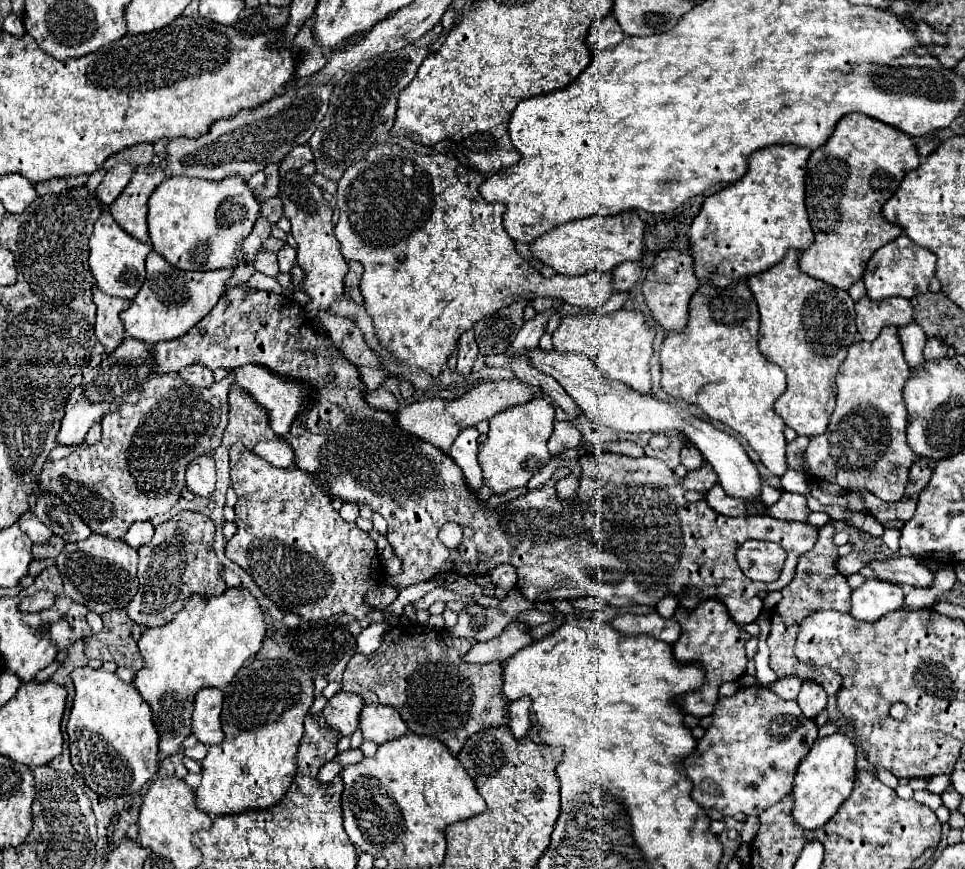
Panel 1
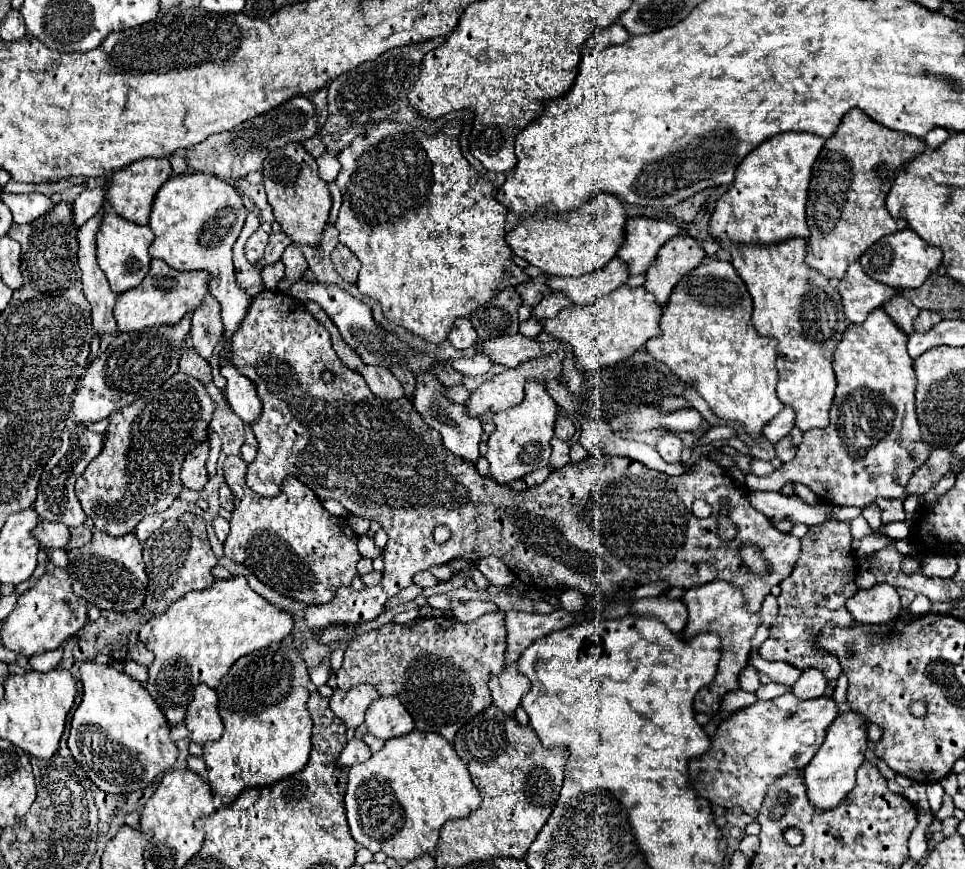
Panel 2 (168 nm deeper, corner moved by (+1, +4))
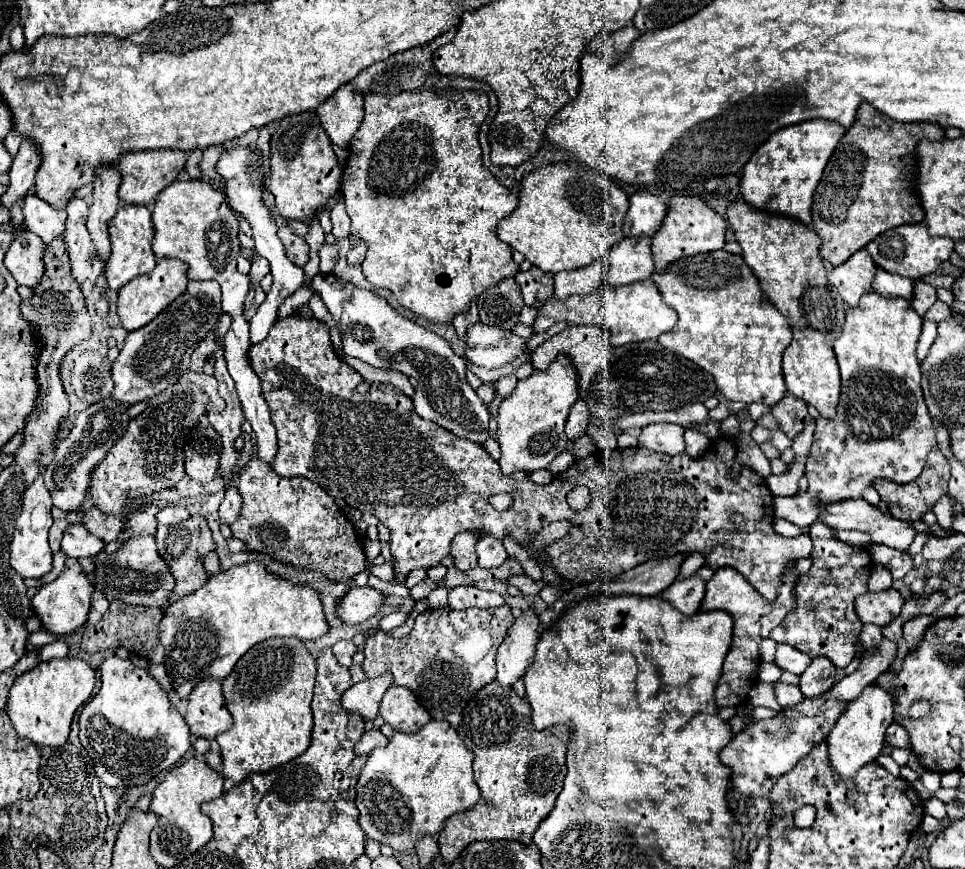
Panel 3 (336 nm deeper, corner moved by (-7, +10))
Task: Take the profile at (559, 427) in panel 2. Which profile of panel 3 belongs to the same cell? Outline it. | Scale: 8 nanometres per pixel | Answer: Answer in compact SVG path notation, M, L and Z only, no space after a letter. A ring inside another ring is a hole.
M577 400L571 406L571 412L569 412L569 418L567 418L567 424L565 424L567 438L573 440L573 438L583 436L587 424L589 424L589 408L587 408L587 404L583 400Z

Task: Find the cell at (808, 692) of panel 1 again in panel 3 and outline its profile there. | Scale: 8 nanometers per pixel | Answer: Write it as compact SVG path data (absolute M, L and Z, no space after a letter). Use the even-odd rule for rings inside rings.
M815 658L807 670L801 674L801 682L799 688L805 696L815 698L823 692L827 692L833 684L835 684L835 666L829 658Z

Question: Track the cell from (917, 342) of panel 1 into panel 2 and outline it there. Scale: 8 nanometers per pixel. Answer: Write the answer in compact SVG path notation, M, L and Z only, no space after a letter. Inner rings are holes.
M897 292L897 298L891 298L889 302L885 302L883 310L893 318L893 322L901 330L905 330L905 334L913 334L913 322L917 318L919 310L917 310L917 306L913 306L909 302L909 298L905 298Z

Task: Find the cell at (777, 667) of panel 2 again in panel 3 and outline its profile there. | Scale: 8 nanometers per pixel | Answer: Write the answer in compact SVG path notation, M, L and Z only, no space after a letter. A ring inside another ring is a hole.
M779 644L777 646L775 664L781 670L787 670L787 672L793 672L793 674L801 676L803 670L809 666L809 662L811 662L811 658L807 658L803 652L795 650L793 646L787 646L787 644Z

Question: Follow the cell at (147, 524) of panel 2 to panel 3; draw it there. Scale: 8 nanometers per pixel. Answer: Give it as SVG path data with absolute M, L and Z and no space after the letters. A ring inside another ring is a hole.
M168 506L157 513L156 519L159 525L180 524L183 520L189 518L187 509L178 506Z

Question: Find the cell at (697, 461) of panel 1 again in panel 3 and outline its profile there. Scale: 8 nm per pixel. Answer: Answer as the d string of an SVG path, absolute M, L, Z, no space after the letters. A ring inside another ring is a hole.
M649 424L639 436L639 446L665 456L681 456L685 452L683 432L685 428L677 424Z

